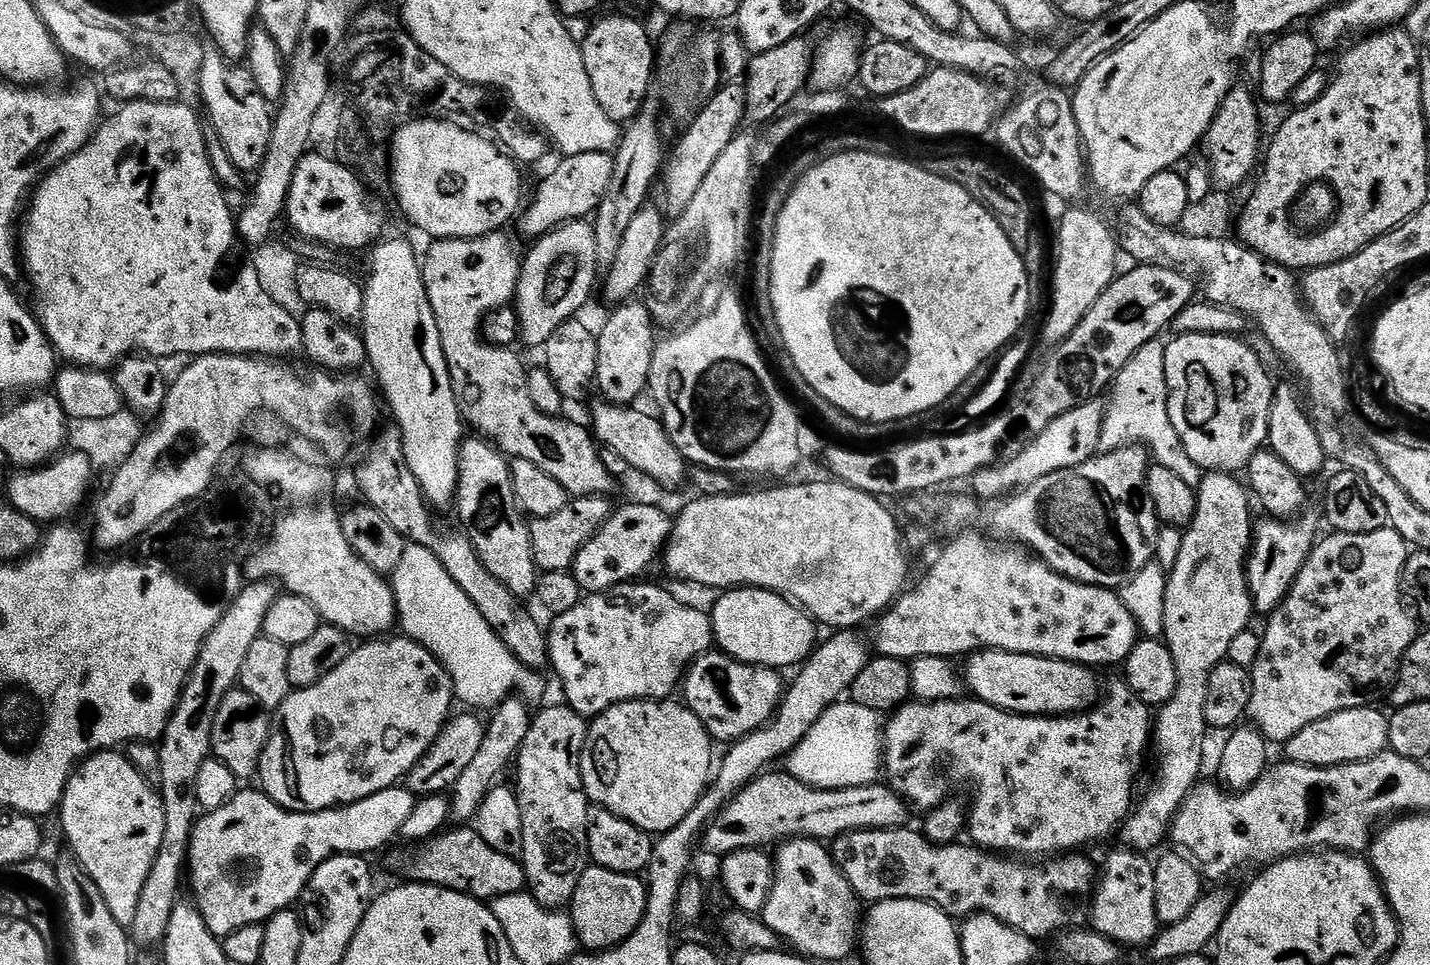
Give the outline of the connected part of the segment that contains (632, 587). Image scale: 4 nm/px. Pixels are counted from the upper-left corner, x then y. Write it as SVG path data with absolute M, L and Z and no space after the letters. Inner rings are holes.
M629 582L620 585L615 590L588 594L581 599L574 610L566 610L566 614L555 617L551 622L552 629L547 629L548 637L548 659L551 671L556 671L560 675L560 684L564 687L564 696L567 707L573 708L579 716L585 718L595 718L606 710L610 710L616 704L624 704L627 700L666 700L673 695L672 691L681 687L682 681L687 673L688 667L694 661L703 656L705 652L713 647L714 637L712 635L712 618L707 611L699 612L696 608L691 608L688 604L679 604L670 593L664 588L659 588L656 584L640 584L644 582Z

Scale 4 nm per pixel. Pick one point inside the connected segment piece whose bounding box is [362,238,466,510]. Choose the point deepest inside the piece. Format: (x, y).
(400, 333)

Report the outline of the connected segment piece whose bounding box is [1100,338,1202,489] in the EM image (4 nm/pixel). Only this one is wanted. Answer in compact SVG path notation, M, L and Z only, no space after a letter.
M1160 338L1146 342L1146 346L1142 346L1142 350L1138 350L1116 375L1110 385L1112 397L1106 400L1100 447L1103 451L1113 452L1115 448L1139 444L1148 449L1156 464L1166 466L1166 470L1174 470L1182 482L1197 489L1202 469L1196 465L1194 458L1190 458L1190 454L1186 454L1186 446L1182 446L1182 438L1178 438L1178 430L1174 430L1174 422L1170 422L1168 383L1164 373L1167 349L1167 343Z

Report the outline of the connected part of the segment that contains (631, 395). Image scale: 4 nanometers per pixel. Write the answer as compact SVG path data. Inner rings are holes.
M625 302L613 307L612 317L598 328L598 366L596 367L595 387L605 401L610 404L632 406L640 395L649 391L648 379L652 355L658 343L657 325L652 319L647 303Z

